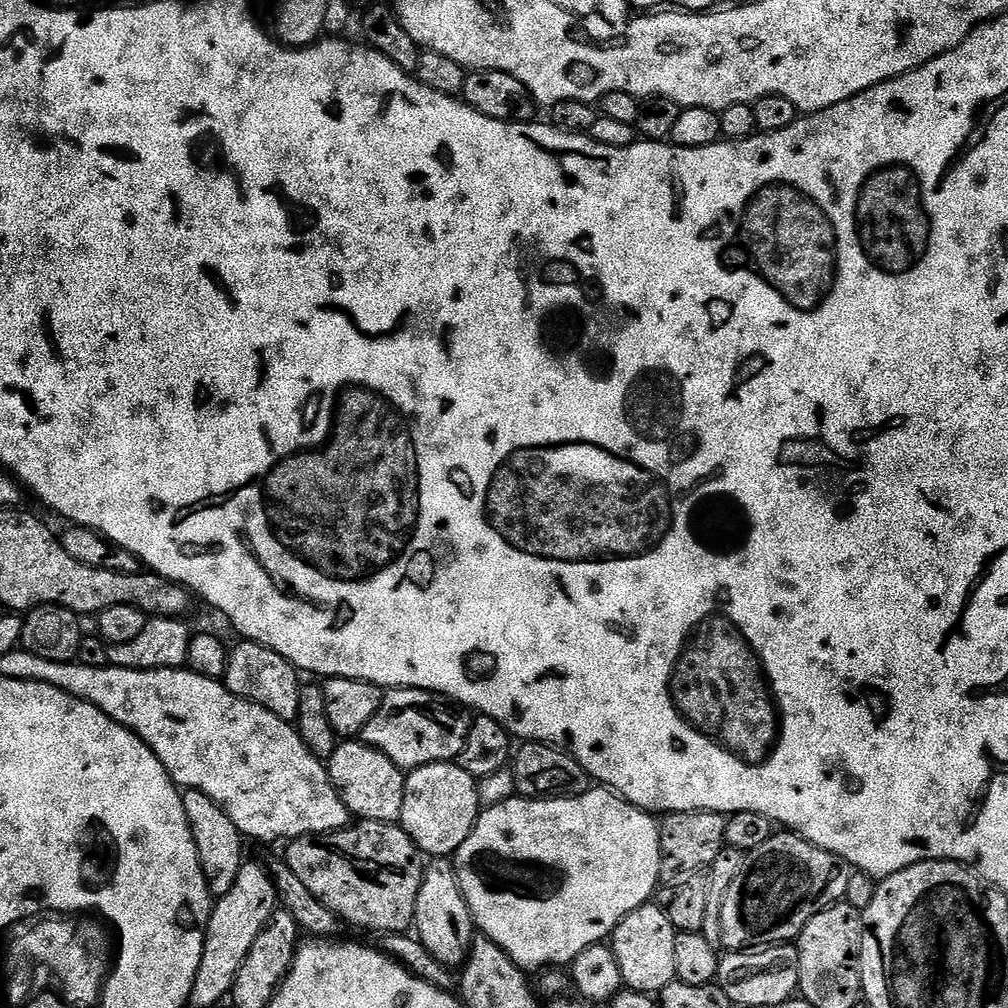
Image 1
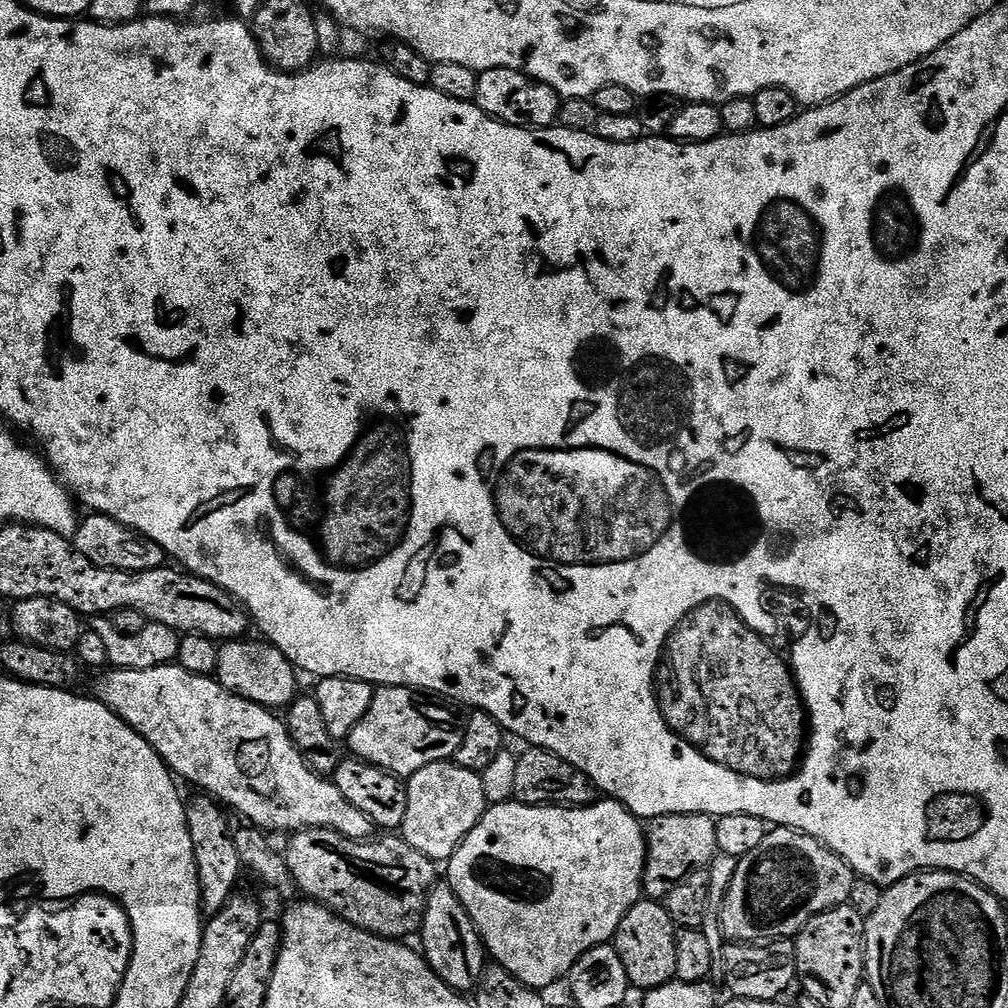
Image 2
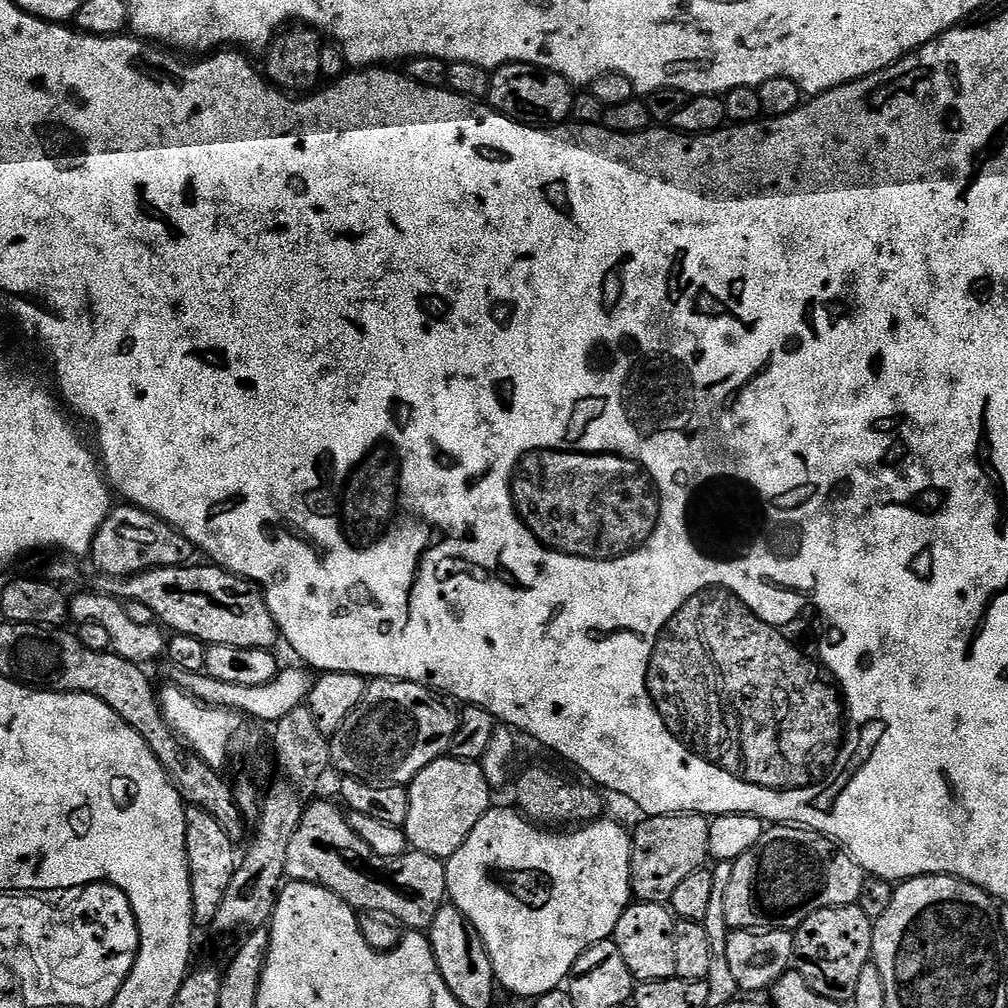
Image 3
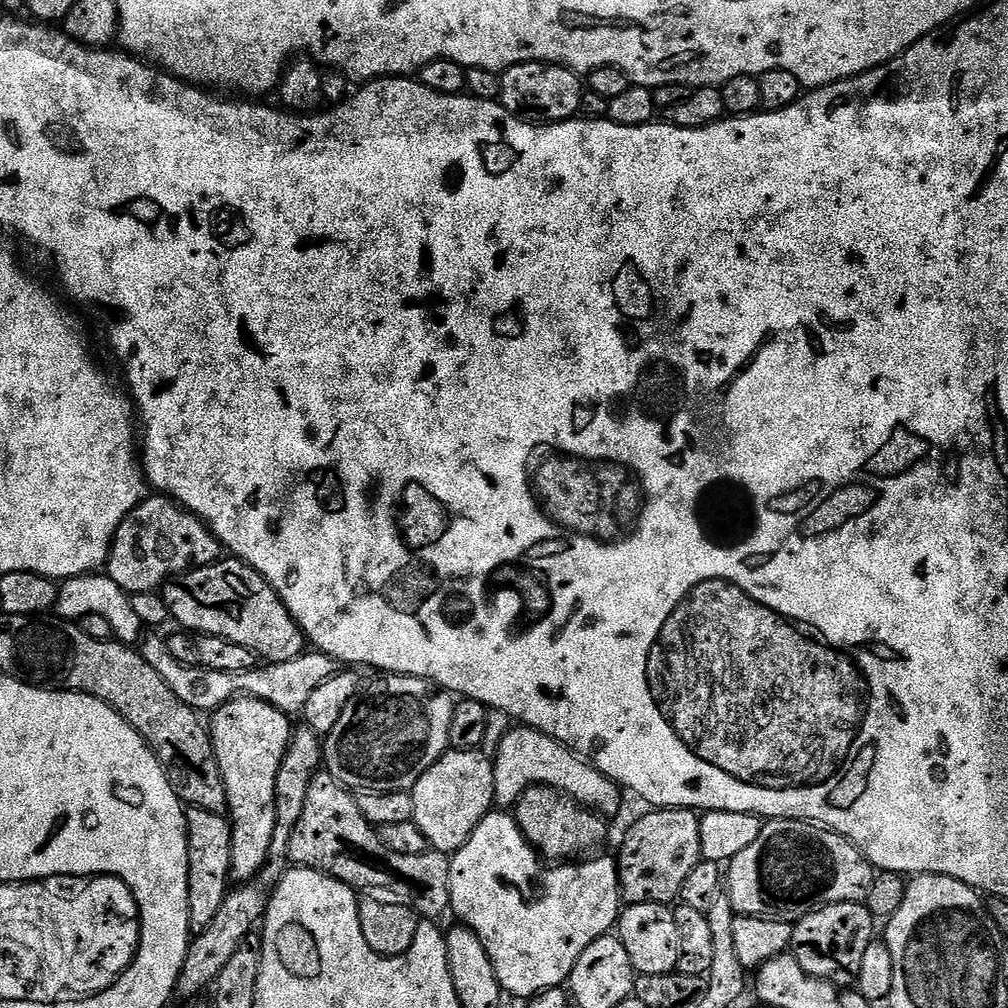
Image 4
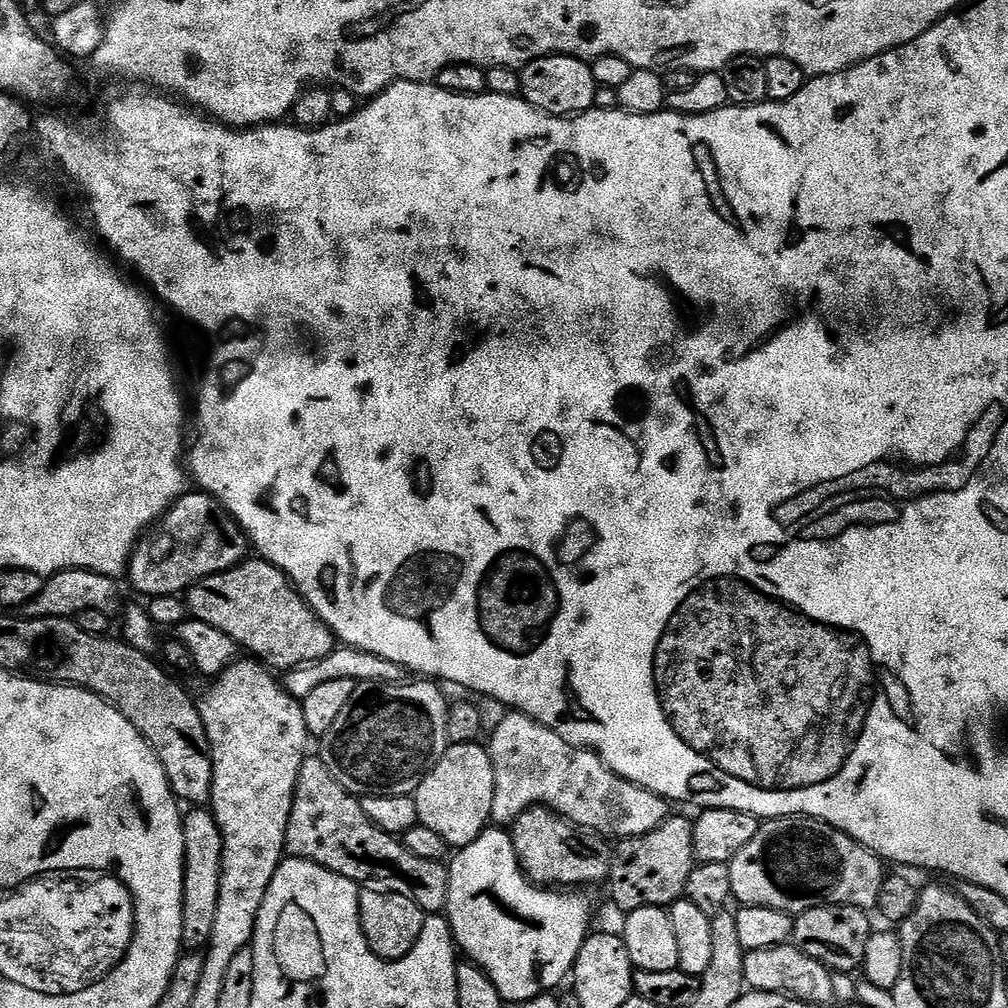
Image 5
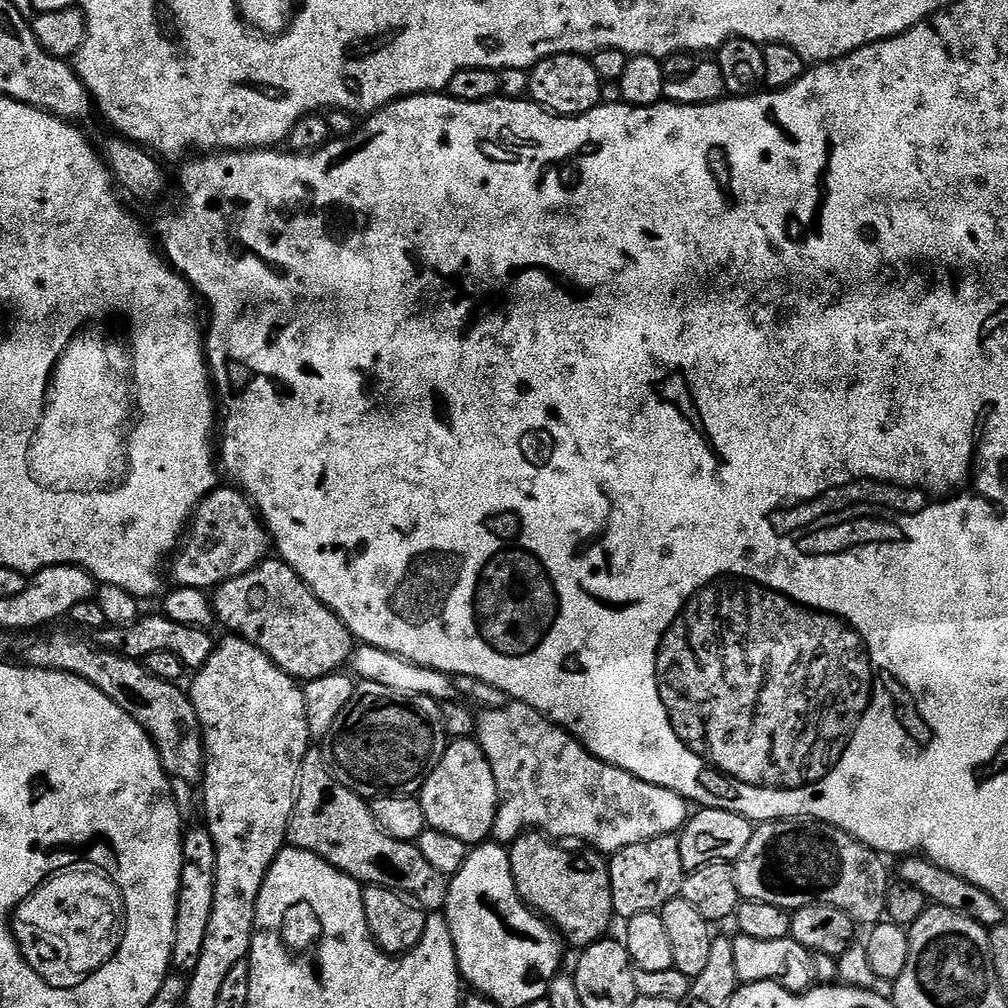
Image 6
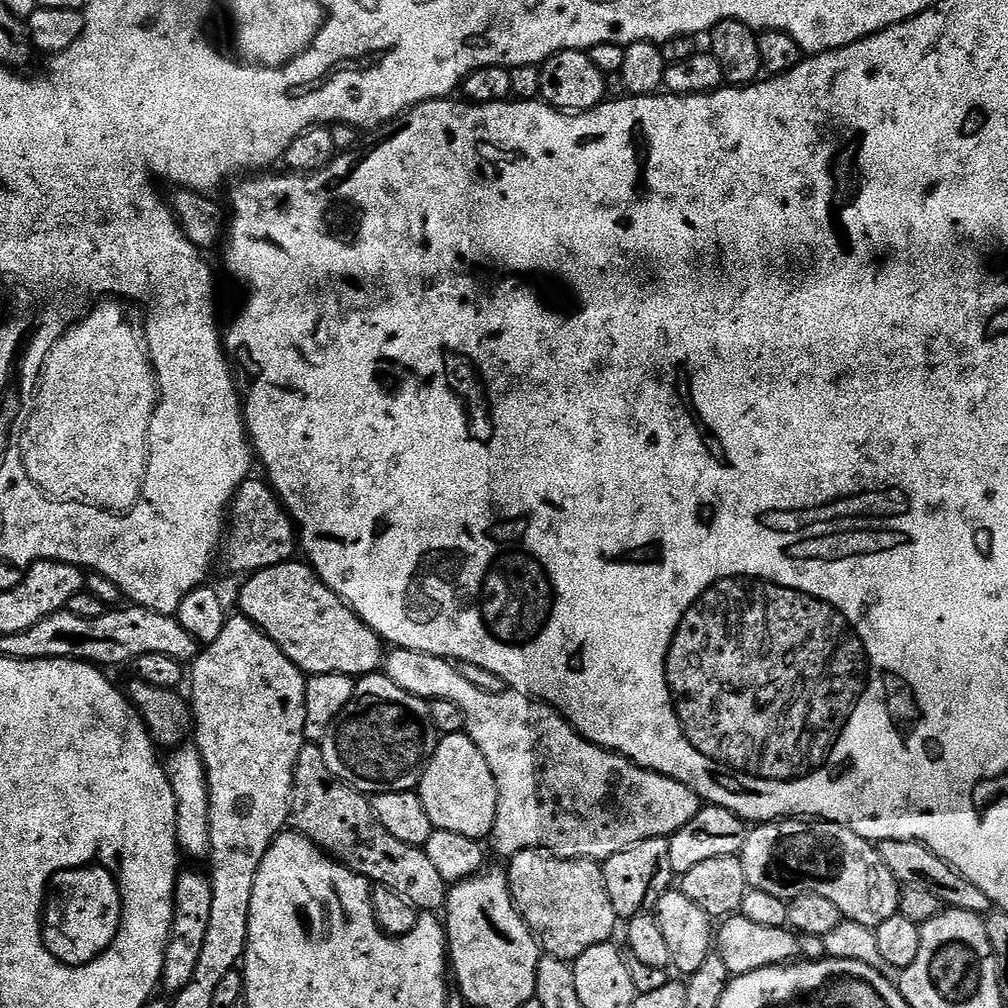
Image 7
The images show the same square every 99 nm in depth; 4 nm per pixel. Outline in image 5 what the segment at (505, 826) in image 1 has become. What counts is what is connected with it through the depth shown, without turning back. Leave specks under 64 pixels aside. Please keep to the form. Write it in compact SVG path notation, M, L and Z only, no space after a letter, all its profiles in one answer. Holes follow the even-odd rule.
M489 826L474 842L451 857L446 915L457 949L486 973L504 1001L513 1000L520 1006L536 996L551 993L563 980L565 983L569 979L592 924L592 900L584 892L587 891L553 890L532 883L520 869L511 835L503 827Z

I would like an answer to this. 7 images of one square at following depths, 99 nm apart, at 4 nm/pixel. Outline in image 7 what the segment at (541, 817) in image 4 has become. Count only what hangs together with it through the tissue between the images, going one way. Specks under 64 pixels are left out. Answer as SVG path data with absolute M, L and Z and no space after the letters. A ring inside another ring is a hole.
M531 848L507 857L506 871L512 905L520 911L533 938L547 955L575 962L579 956L586 954L586 950L590 950L590 946L606 944L613 939L618 917L614 914L614 905L610 903L610 894L606 894L604 869L597 861L563 860L560 856L541 852L539 848Z

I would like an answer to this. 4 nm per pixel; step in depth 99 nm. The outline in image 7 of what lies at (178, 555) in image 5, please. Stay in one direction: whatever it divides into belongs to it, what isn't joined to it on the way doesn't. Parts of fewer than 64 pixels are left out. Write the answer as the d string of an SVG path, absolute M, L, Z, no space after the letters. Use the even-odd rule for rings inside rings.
M263 479L241 482L226 509L226 535L222 540L222 560L232 572L251 574L270 566L287 564L298 552L298 529L276 494Z

